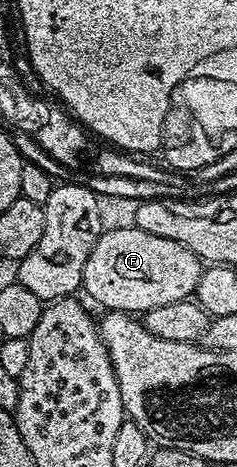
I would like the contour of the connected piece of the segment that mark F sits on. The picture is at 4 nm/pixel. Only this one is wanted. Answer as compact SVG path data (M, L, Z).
M128 224L118 227L117 230L105 229L98 244L94 244L94 252L90 252L86 260L82 290L98 305L104 306L105 311L122 310L125 314L140 316L150 308L162 308L162 304L191 299L196 293L201 269L202 259L190 248L162 236L150 236L150 232L142 232L134 224Z

